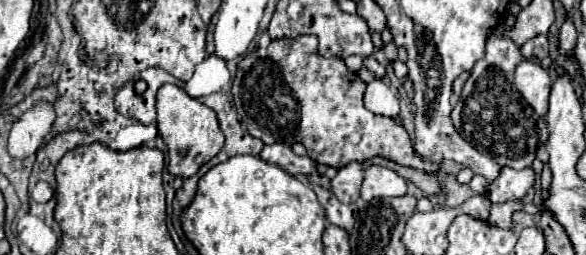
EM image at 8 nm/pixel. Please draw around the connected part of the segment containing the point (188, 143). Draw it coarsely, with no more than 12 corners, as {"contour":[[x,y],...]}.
{"contour":[[177,85],[157,93],[169,173],[191,177],[225,145],[213,109]]}

